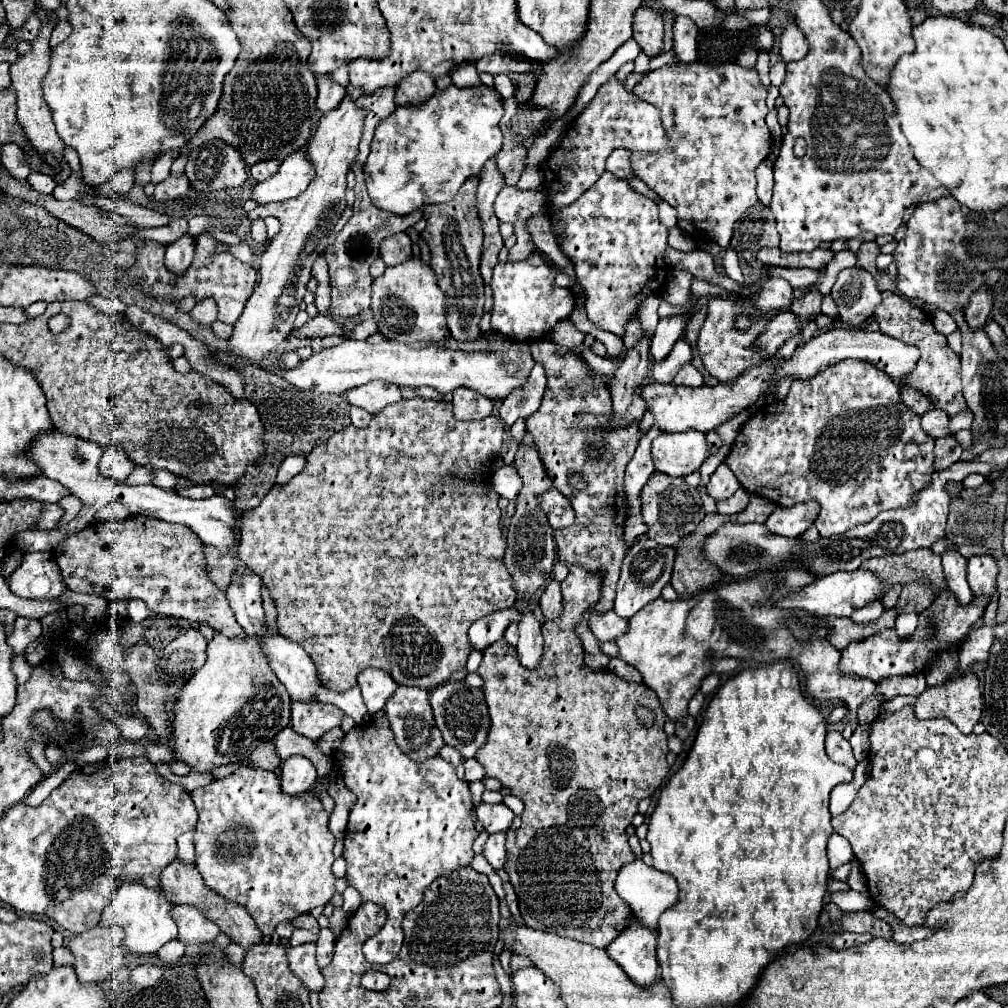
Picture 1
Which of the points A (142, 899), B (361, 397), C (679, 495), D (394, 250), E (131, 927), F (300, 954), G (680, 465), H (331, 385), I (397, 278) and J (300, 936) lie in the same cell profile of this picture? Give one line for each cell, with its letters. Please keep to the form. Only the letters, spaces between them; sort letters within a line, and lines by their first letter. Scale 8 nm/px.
A E
B
C
D
F
G
H
I
J

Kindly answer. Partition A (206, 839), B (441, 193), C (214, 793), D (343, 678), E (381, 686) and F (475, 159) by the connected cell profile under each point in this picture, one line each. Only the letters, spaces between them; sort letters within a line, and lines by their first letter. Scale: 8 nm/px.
A C
B F
D
E

